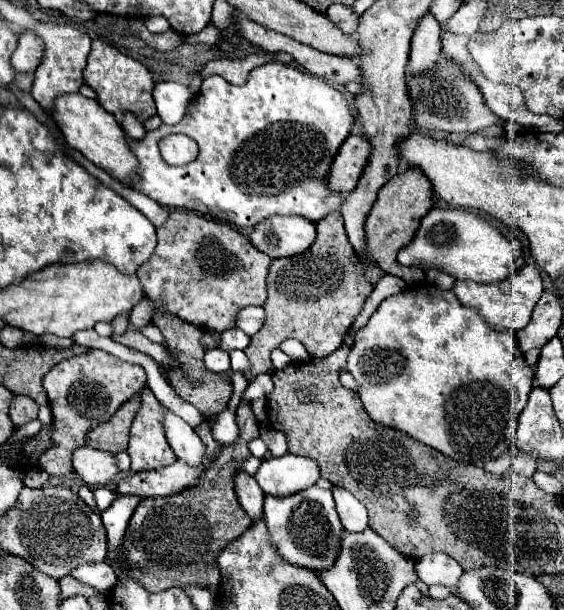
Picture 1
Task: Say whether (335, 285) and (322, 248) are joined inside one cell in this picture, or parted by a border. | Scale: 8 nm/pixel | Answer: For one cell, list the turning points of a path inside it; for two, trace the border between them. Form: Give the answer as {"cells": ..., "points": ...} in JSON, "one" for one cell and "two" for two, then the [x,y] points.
{"cells":"one","points":[[324,268]]}

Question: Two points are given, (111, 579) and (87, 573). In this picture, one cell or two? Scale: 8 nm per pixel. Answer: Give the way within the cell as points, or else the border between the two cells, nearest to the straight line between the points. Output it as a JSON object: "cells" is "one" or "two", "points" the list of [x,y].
{"cells":"one","points":[[108,581]]}

